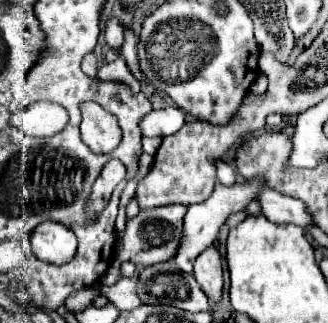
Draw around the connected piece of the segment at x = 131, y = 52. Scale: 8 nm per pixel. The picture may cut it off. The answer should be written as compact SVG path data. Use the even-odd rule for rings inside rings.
M124 26L124 44L122 44L120 54L124 56L128 68L130 68L132 74L136 76L136 80L144 82L144 76L142 76L142 72L138 70L138 64L136 64L136 34L134 34L134 30L132 30L130 26Z

